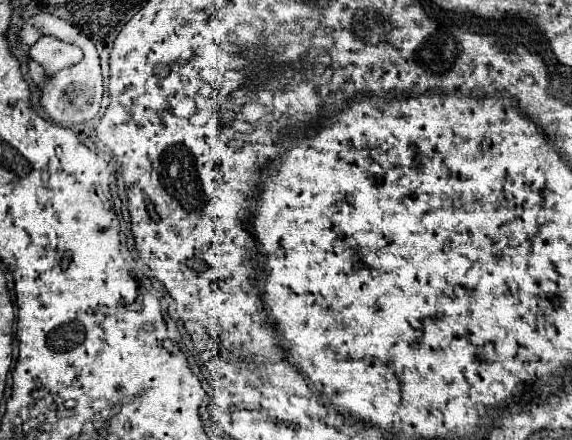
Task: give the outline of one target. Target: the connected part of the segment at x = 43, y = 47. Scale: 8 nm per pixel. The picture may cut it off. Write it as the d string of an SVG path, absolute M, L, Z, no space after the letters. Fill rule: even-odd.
M41 37L33 49L31 49L31 57L35 61L39 61L47 73L55 73L67 65L73 65L77 61L81 61L83 51L75 45L67 45L55 37Z

